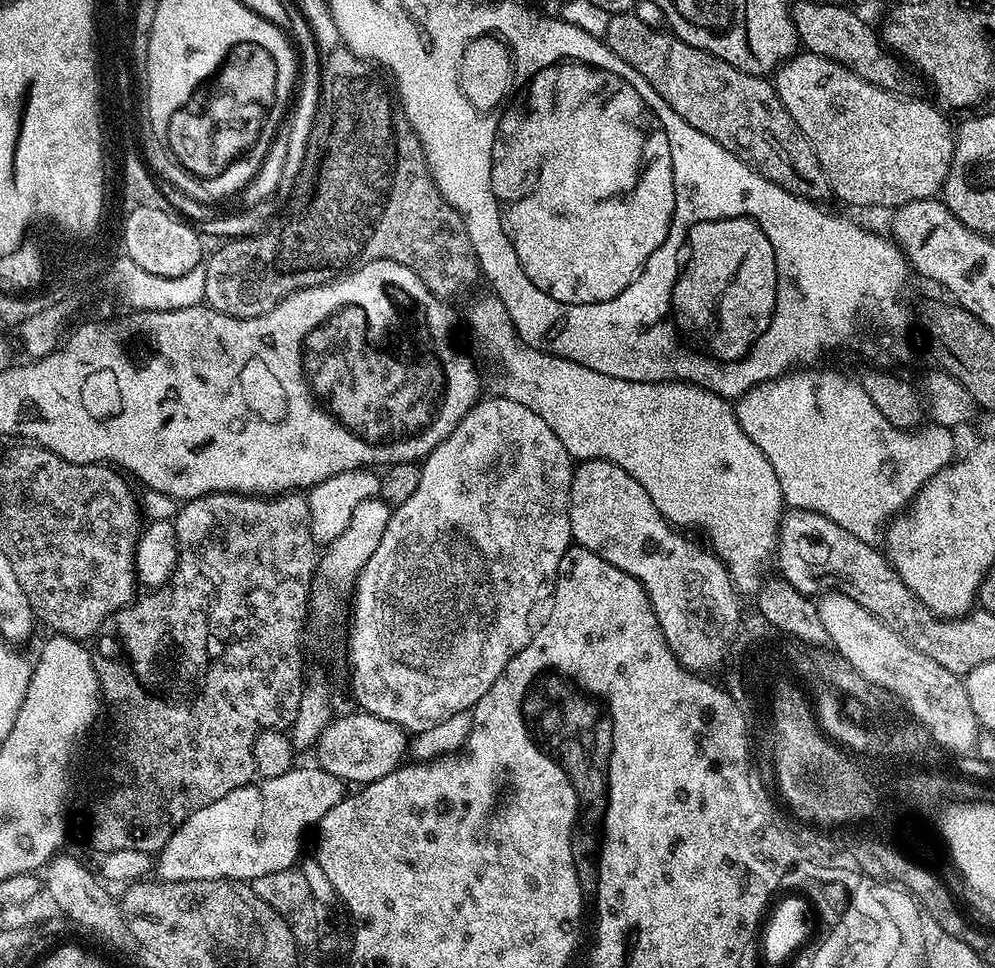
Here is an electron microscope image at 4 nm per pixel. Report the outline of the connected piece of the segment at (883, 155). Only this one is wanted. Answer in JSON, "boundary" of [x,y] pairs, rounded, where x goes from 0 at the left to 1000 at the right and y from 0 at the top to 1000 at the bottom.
{"boundary":[[[807,52],[780,71],[778,90],[786,110],[790,110],[802,134],[810,138],[818,159],[822,159],[822,167],[839,206],[848,211],[861,211],[864,215],[899,217],[911,209],[938,206],[948,195],[957,166],[959,132],[940,112],[940,106],[932,107],[929,103],[917,103],[921,101],[913,97],[891,95],[889,91],[862,81],[862,76],[850,72],[842,64]]]}

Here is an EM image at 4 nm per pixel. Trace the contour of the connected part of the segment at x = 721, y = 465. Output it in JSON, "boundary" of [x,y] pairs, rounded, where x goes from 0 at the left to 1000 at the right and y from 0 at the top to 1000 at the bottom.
{"boundary":[[[487,304],[482,306],[470,318],[470,335],[474,338],[474,347],[478,350],[478,355],[482,358],[484,367],[490,371],[490,388],[488,384],[488,401],[494,409],[508,409],[513,415],[521,415],[529,419],[529,424],[537,424],[553,444],[561,451],[561,457],[569,461],[569,465],[575,470],[576,476],[586,477],[589,475],[612,475],[614,479],[620,479],[633,494],[637,494],[653,510],[653,519],[661,523],[661,527],[671,536],[671,540],[683,548],[692,548],[691,545],[701,545],[714,563],[715,569],[732,587],[732,592],[736,595],[736,602],[740,604],[741,613],[748,618],[759,617],[764,611],[766,600],[769,598],[768,586],[777,582],[780,573],[780,553],[784,546],[784,534],[789,528],[790,522],[786,514],[786,506],[782,502],[782,490],[778,490],[778,481],[770,477],[770,469],[754,457],[750,444],[742,440],[739,420],[727,409],[720,405],[715,405],[705,400],[703,396],[684,397],[676,395],[673,397],[654,397],[653,395],[629,395],[625,390],[613,390],[613,386],[601,386],[601,382],[593,382],[593,378],[585,378],[581,374],[573,374],[564,368],[555,368],[551,364],[542,364],[534,360],[517,341],[517,333],[513,333],[513,324],[509,324],[509,316],[501,307]]]}

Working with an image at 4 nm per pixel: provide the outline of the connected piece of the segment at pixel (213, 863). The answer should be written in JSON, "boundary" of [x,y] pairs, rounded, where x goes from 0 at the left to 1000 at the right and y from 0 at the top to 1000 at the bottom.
{"boundary":[[[294,791],[287,800],[279,800],[279,804],[261,804],[239,816],[231,816],[227,824],[219,824],[219,829],[211,829],[211,833],[203,833],[203,837],[195,837],[183,853],[175,857],[175,862],[167,870],[155,888],[155,901],[162,909],[171,911],[189,911],[191,909],[244,909],[252,911],[263,907],[263,903],[275,903],[279,899],[287,899],[298,892],[302,884],[302,871],[306,863],[313,861],[321,852],[322,847],[340,827],[348,821],[347,807],[327,793],[302,793]]]}

